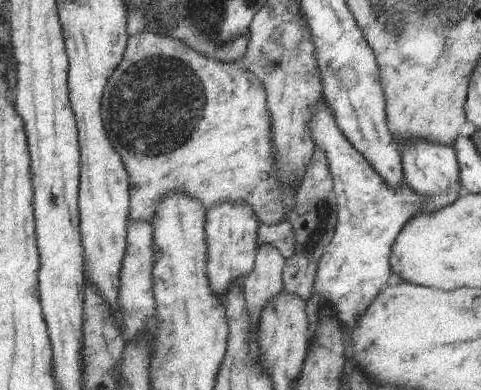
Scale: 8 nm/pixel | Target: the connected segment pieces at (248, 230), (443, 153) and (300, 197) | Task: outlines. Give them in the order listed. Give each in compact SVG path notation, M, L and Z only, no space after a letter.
M223 202L205 212L205 244L207 244L207 284L209 290L223 300L233 284L239 284L255 266L257 252L257 218L247 204Z
M411 140L399 146L399 154L401 154L405 184L421 196L421 208L415 214L423 216L423 214L439 212L441 208L453 204L461 196L459 164L457 164L457 156L453 148L435 146L431 142L421 142L421 140Z
M321 150L313 152L313 156L305 168L303 180L301 180L299 188L295 190L295 204L293 204L291 212L285 216L285 220L291 224L291 230L295 236L295 250L293 250L291 258L285 260L285 268L281 272L283 292L307 302L311 298L319 258L323 256L327 244L331 242L331 238L335 234L335 226L337 226L337 200L335 200L335 192L333 192L333 176L329 172L327 158Z

